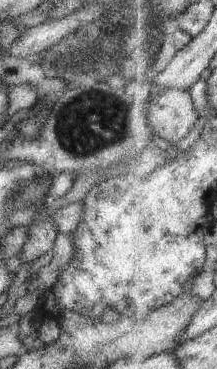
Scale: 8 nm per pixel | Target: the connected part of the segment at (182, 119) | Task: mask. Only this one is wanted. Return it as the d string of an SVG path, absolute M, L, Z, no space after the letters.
M174 89L148 100L148 117L159 139L159 152L163 148L177 148L178 143L192 132L199 113L189 92Z

